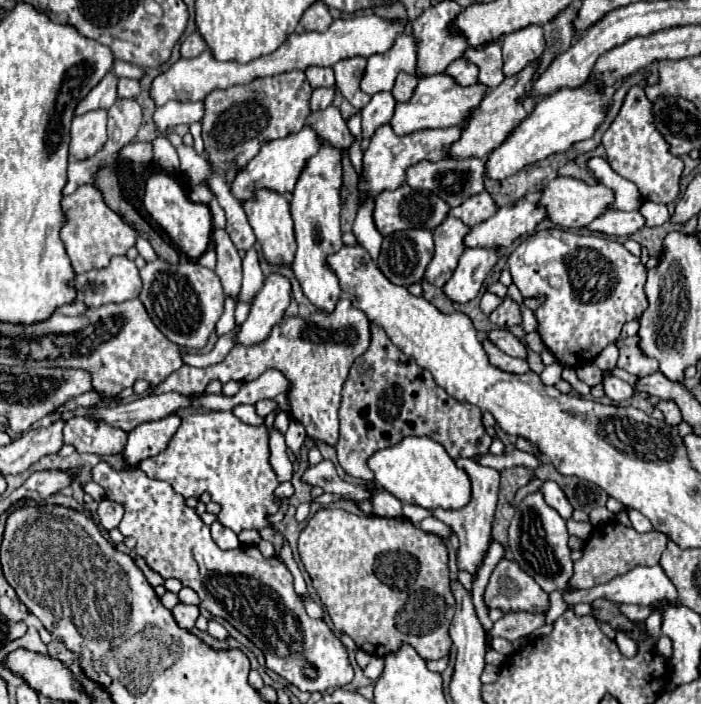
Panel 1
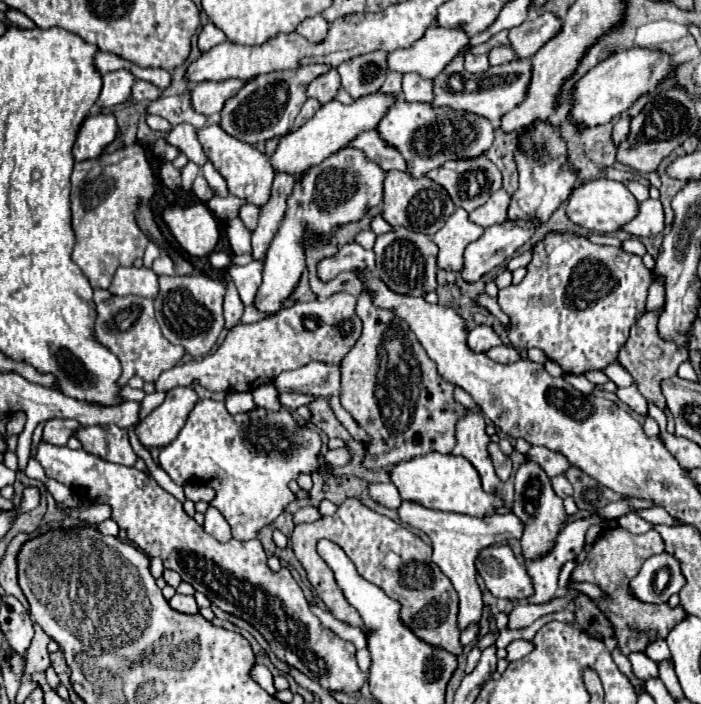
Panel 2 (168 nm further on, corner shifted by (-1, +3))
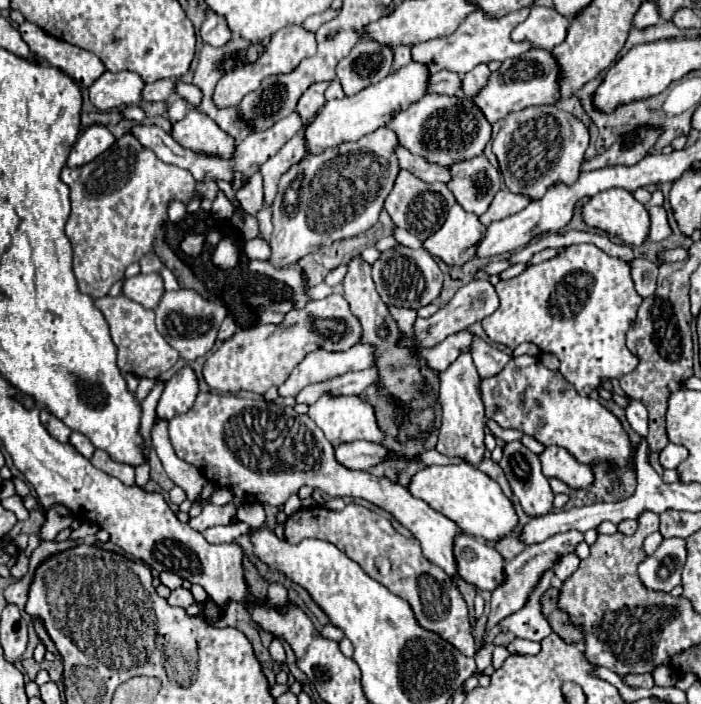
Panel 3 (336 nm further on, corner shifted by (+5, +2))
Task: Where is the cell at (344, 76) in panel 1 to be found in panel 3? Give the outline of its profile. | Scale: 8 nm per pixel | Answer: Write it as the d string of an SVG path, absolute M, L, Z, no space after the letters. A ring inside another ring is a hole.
M362 39L352 51L350 55L346 55L340 63L338 63L338 69L336 69L336 77L344 89L346 95L356 95L358 91L366 89L368 85L374 85L378 81L382 81L388 73L390 73L390 67L392 67L392 49L388 47L382 47L378 45L376 41L372 39Z

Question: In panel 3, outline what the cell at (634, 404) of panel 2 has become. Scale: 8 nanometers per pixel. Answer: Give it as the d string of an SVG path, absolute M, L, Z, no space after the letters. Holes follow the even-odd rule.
M628 399L626 419L628 419L628 423L632 425L632 429L634 429L638 435L644 437L644 435L648 433L648 413L646 413L646 407L644 407L640 401Z

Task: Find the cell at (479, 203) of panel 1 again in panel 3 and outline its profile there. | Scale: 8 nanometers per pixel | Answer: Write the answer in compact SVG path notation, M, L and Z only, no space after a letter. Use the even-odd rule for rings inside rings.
M498 191L492 205L488 207L488 211L484 215L480 215L480 221L484 225L490 225L492 221L498 221L498 219L504 219L508 215L514 215L518 211L522 211L526 205L530 203L528 197L522 197L522 195L514 195L510 191Z

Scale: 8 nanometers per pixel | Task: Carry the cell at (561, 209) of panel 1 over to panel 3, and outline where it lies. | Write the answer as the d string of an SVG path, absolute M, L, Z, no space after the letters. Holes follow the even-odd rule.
M608 189L596 193L582 205L582 219L588 227L596 227L606 231L610 237L622 239L626 245L640 245L648 235L648 211L642 203L638 203L630 191L624 189Z

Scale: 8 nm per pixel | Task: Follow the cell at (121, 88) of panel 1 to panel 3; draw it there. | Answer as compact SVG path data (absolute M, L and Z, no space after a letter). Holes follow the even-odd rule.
M160 79L154 83L146 83L142 89L144 101L166 101L174 93L174 81Z

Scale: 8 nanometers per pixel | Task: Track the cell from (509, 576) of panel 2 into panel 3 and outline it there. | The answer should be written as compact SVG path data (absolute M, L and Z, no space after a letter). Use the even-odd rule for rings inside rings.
M460 535L454 543L458 575L480 591L494 591L504 577L504 557L486 541L470 535Z

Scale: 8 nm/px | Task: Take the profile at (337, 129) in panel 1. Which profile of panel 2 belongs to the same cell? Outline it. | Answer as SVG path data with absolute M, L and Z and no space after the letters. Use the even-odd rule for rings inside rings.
M376 130L364 132L364 136L358 136L356 140L352 140L350 146L360 148L370 160L380 164L386 172L390 172L390 170L408 172L408 166L406 166L406 160L402 158L402 154L394 146L386 144Z

